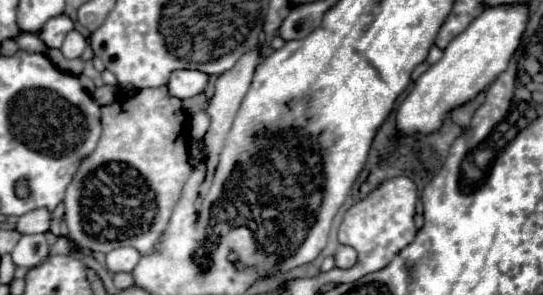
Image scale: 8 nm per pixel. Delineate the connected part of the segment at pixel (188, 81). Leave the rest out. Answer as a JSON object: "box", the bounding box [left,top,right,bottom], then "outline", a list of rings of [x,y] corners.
{"box":[168,71,210,99],"outline":[[[174,71],[170,81],[168,81],[168,89],[170,95],[178,97],[178,99],[188,99],[194,97],[198,93],[202,93],[206,89],[210,81],[210,75],[202,73],[202,71]]]}

